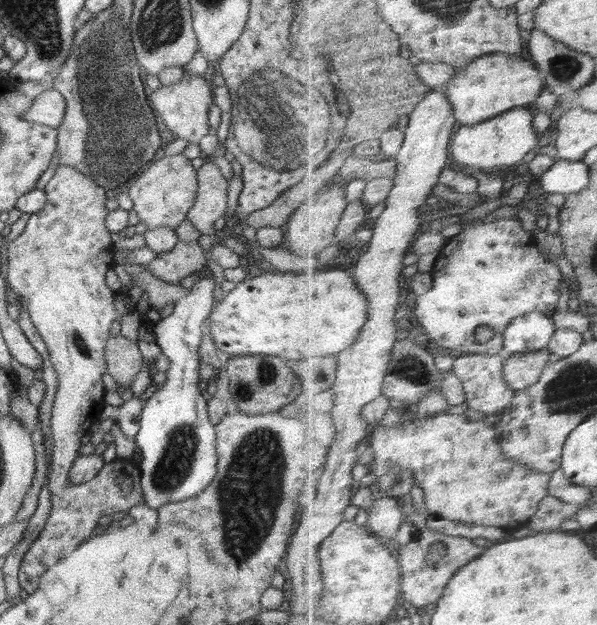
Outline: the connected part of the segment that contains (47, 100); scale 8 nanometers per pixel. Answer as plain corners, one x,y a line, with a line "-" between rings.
52,87
42,91
25,114
27,118
38,124
57,129
62,124
65,108
65,98

